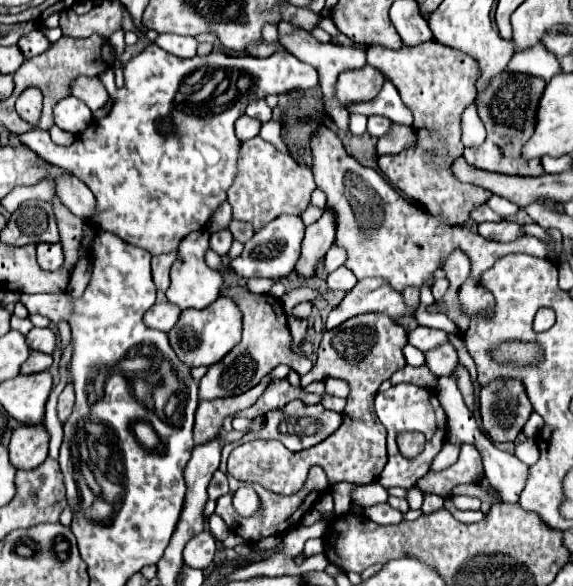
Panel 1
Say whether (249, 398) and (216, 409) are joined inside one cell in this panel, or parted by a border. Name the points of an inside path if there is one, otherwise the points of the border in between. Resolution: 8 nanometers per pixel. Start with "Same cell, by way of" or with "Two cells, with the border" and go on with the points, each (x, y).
Same cell, by way of (232, 404)

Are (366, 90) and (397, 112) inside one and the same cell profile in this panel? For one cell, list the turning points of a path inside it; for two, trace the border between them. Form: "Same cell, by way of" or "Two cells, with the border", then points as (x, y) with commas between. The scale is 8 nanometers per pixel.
Two cells, with the border (344, 111), (350, 104), (370, 102), (373, 98), (376, 98), (386, 79)

